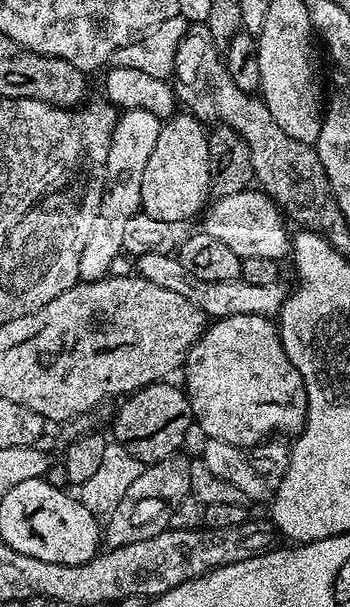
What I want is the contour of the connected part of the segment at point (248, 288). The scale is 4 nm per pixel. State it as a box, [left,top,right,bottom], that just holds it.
[134,255,290,320]

